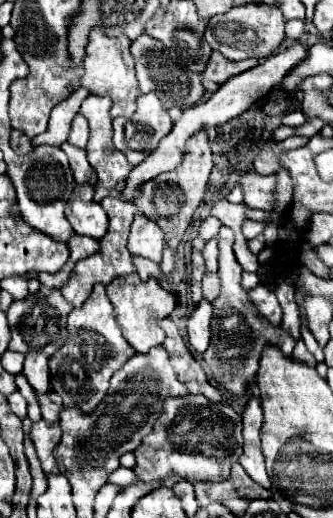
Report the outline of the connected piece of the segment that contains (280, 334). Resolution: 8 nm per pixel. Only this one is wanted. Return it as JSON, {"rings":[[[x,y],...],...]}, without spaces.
{"rings":[[[221,227],[219,231],[219,275],[221,275],[221,295],[213,301],[217,307],[213,311],[213,323],[211,323],[211,345],[203,353],[213,379],[227,389],[233,395],[245,395],[245,385],[249,375],[257,373],[259,353],[265,343],[277,345],[287,357],[293,353],[295,339],[291,333],[287,333],[283,327],[275,327],[271,323],[265,323],[265,319],[259,315],[255,303],[249,301],[247,291],[241,287],[241,267],[233,255],[233,241],[235,235],[229,227]]]}

